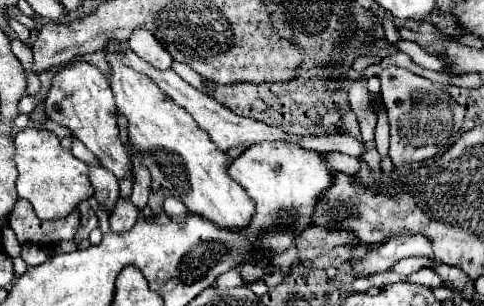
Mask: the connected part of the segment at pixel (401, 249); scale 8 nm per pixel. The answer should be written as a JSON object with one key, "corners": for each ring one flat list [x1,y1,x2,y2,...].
{"corners":[[397,234,395,238,389,238,383,246,377,250,369,250,367,256,363,256,355,266,355,274,377,274,389,270,397,260,409,258,409,256,427,256,433,258,431,252,431,240,423,238,423,234]]}

